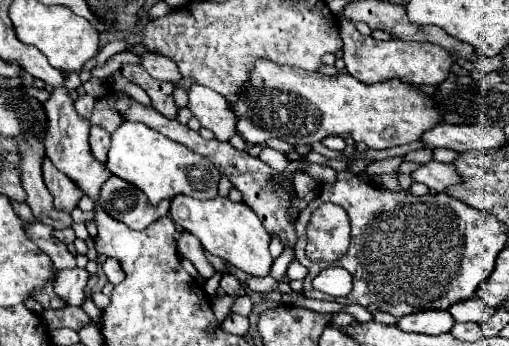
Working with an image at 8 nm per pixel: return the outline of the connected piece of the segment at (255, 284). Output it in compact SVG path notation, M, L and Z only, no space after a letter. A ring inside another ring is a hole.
M271 275L266 277L250 277L245 281L245 285L254 292L268 293L268 292L279 292L292 293L289 283L282 283L277 281Z

